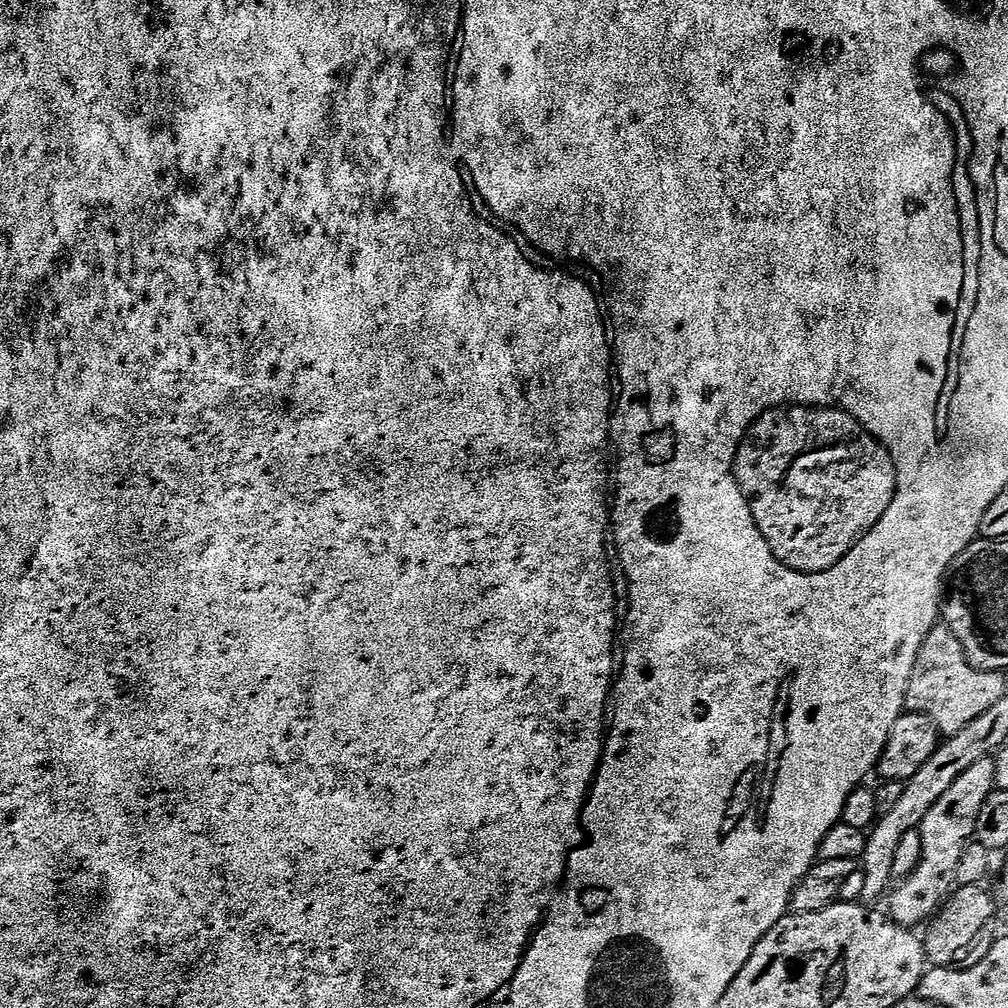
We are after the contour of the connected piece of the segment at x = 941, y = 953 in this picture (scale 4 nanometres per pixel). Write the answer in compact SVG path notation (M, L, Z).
M967 884L960 886L949 896L944 907L932 917L927 925L928 933L923 933L924 955L936 966L959 966L970 968L982 960L982 951L988 951L996 939L992 927L996 924L996 904L983 885Z

